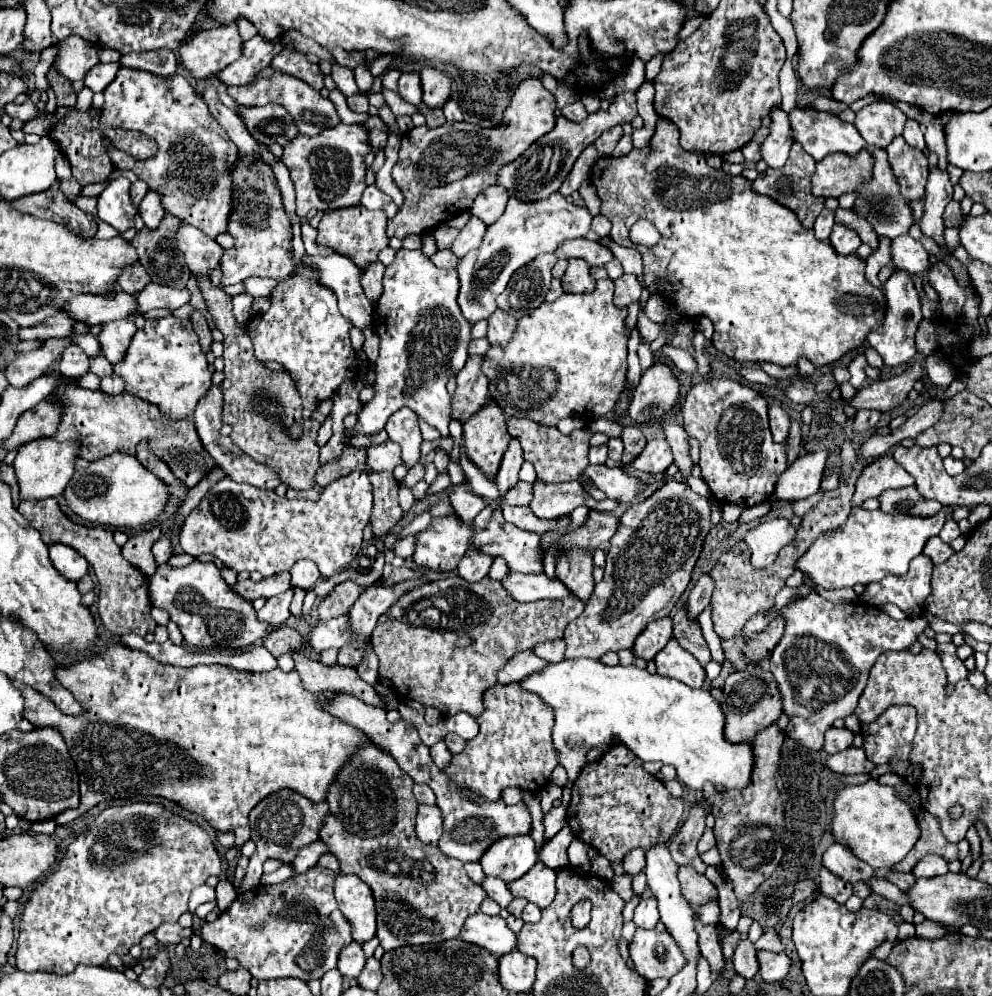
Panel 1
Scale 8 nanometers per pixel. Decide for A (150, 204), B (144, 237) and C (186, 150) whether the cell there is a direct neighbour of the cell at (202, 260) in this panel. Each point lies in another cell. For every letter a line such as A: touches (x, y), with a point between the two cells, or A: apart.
A: apart
B: touches (181, 251)
C: touches (200, 230)

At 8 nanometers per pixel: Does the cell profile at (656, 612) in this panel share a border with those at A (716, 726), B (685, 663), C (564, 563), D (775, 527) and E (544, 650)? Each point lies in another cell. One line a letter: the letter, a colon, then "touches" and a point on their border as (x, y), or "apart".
A: touches (582, 658)
B: apart
C: touches (591, 593)
D: apart
E: touches (565, 647)

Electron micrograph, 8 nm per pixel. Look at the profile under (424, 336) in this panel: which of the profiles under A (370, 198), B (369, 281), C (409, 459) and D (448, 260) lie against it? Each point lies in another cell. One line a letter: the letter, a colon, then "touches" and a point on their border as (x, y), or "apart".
A: apart
B: touches (382, 284)
C: touches (398, 410)
D: touches (440, 266)

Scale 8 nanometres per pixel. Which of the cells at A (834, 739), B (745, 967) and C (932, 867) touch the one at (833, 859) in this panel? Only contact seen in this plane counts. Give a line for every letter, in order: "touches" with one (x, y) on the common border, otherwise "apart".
A: apart
B: apart
C: apart

